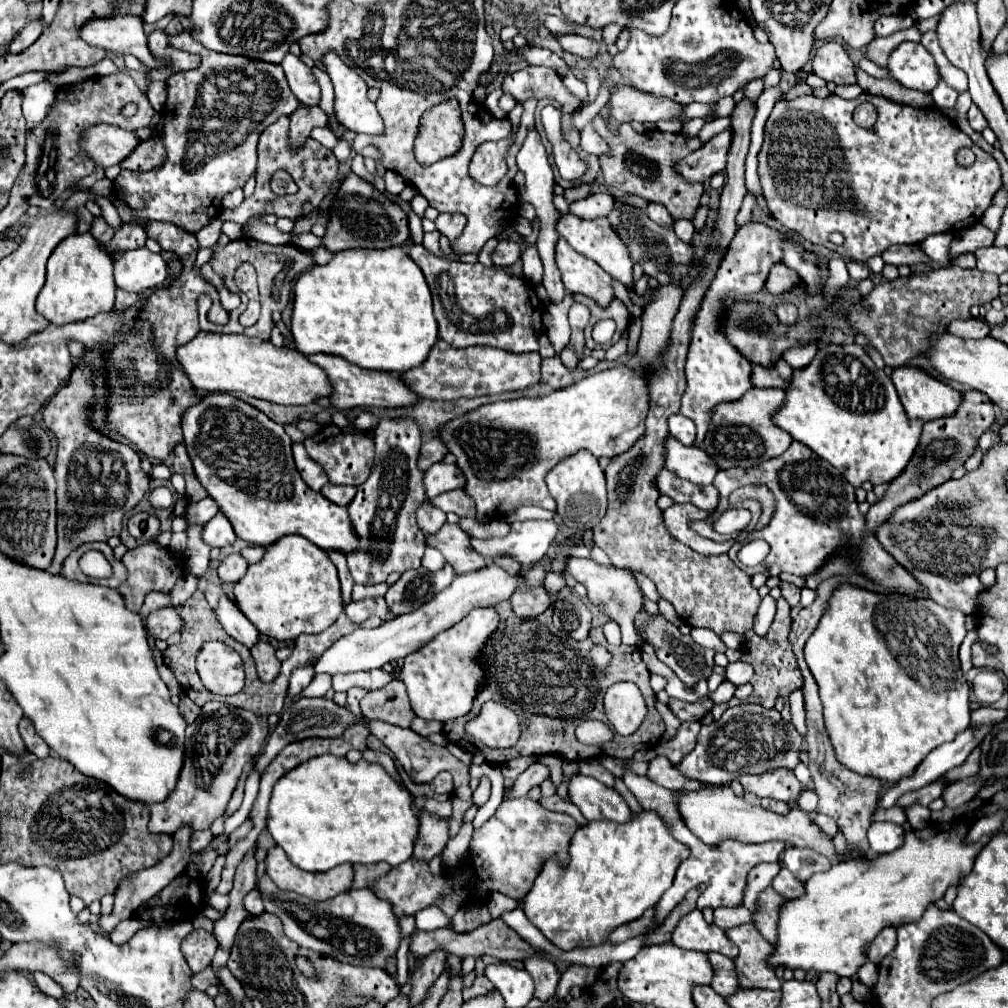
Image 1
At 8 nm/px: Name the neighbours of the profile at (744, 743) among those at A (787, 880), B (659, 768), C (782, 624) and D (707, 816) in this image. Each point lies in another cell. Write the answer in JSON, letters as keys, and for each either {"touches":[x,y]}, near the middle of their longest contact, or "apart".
{"A":"apart","B":{"touches":[689,776]},"C":{"touches":[761,705]},"D":{"touches":[714,785]}}

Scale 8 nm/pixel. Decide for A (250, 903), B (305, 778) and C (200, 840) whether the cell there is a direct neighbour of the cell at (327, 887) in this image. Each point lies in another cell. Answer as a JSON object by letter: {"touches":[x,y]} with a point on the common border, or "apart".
{"A":"apart","B":{"touches":[309,870]},"C":"apart"}

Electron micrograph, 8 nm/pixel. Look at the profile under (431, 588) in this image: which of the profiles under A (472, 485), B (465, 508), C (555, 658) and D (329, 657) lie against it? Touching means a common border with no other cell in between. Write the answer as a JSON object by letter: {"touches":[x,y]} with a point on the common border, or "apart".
{"A":"apart","B":"apart","C":"apart","D":{"touches":[429,599]}}

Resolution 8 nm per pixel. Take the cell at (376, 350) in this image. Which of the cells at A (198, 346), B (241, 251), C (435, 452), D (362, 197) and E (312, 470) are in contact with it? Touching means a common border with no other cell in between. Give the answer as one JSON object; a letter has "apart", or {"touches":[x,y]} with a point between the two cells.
{"A":{"touches":[298,351]},"B":{"touches":[296,279]},"C":"apart","D":{"touches":[369,248]},"E":"apart"}

